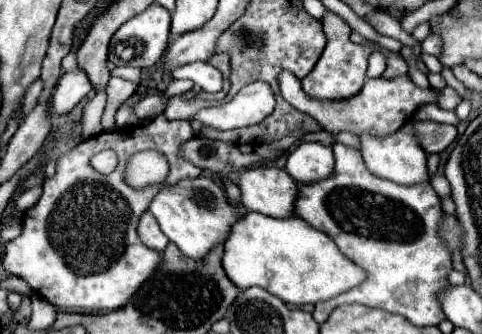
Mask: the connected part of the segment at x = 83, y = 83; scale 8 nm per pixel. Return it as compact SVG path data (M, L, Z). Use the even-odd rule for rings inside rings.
M78 66L72 72L64 72L52 94L52 110L58 114L68 114L82 98L92 92L92 84L84 70Z

